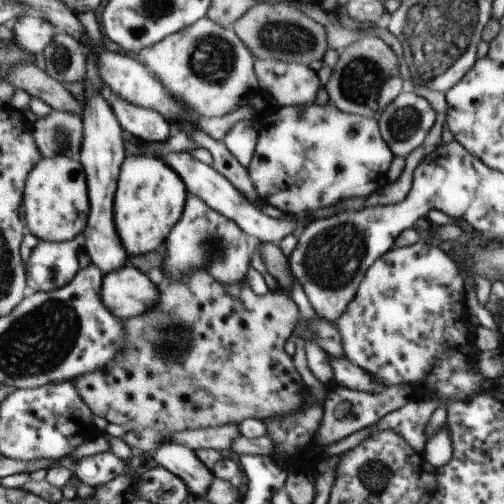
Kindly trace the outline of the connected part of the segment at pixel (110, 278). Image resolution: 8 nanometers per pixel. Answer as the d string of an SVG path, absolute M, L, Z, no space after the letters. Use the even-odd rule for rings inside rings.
M131 263L103 277L103 302L121 319L146 313L159 301L159 289Z

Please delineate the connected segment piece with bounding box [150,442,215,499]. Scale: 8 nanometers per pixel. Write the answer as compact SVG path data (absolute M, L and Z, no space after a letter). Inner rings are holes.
M162 442L154 448L150 456L161 467L179 476L186 484L191 497L202 499L208 494L208 488L215 476L198 460L193 450L182 444Z

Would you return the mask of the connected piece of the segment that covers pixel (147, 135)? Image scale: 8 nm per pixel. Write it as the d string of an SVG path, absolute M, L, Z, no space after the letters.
M116 94L110 100L112 112L123 130L145 143L166 142L171 137L172 126L158 110L136 106Z

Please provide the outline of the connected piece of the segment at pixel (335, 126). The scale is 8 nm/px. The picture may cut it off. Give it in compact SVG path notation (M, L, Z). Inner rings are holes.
M328 102L324 104L324 106L318 103L296 106L278 106L270 116L267 116L264 125L259 127L259 136L254 156L252 156L252 160L247 170L252 179L254 188L256 188L256 192L258 192L258 196L260 196L262 201L275 206L284 214L306 216L308 212L314 212L321 208L339 204L344 200L348 200L348 198L356 198L356 196L360 196L360 198L367 199L368 194L376 192L376 190L382 188L384 184L390 184L386 172L388 172L388 168L390 168L390 163L394 157L395 156L392 154L387 142L384 142L384 139L382 138L379 121L374 120L373 118L366 118L360 115L342 112L341 110L338 110L336 105L332 102Z

